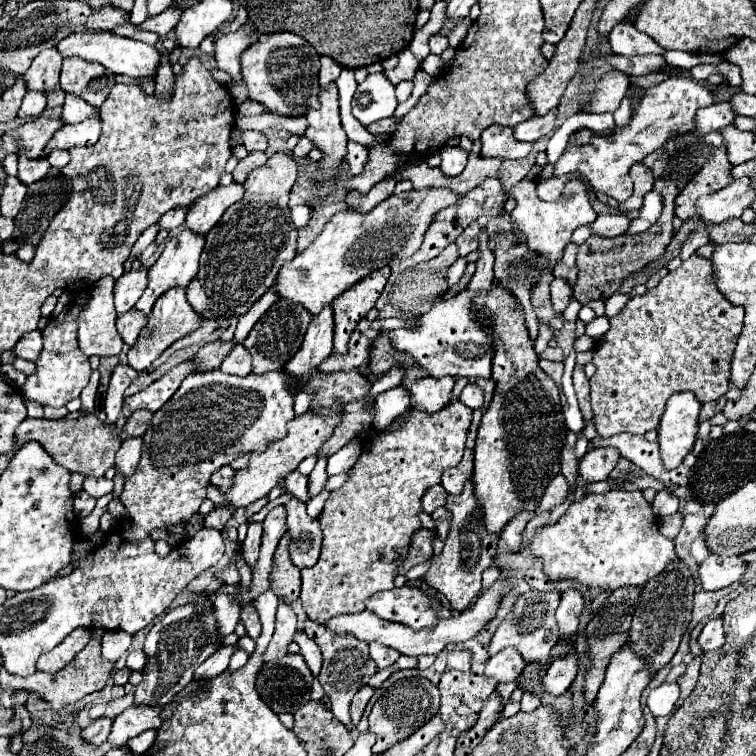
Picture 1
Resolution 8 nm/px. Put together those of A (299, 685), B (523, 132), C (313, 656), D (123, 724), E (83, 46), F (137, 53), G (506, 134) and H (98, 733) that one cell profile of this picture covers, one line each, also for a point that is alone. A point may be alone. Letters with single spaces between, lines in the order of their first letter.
A
B
C
D
E F
G
H

